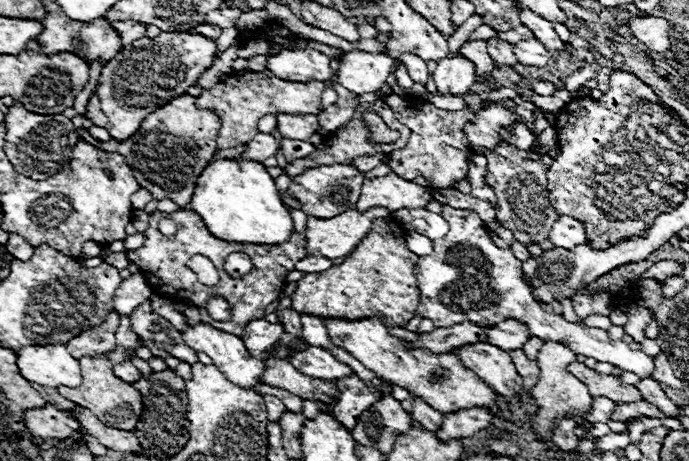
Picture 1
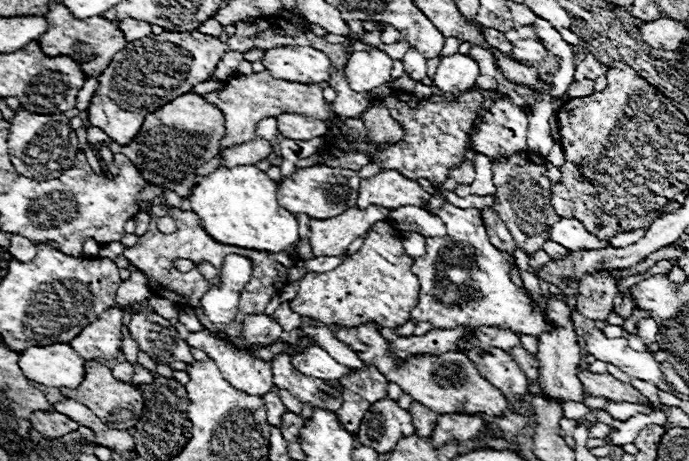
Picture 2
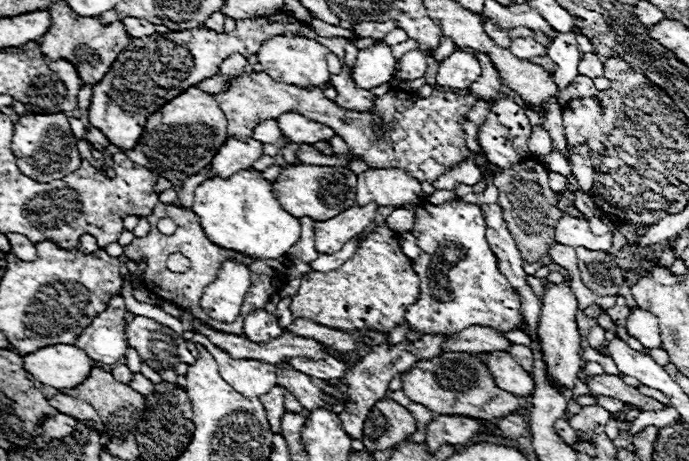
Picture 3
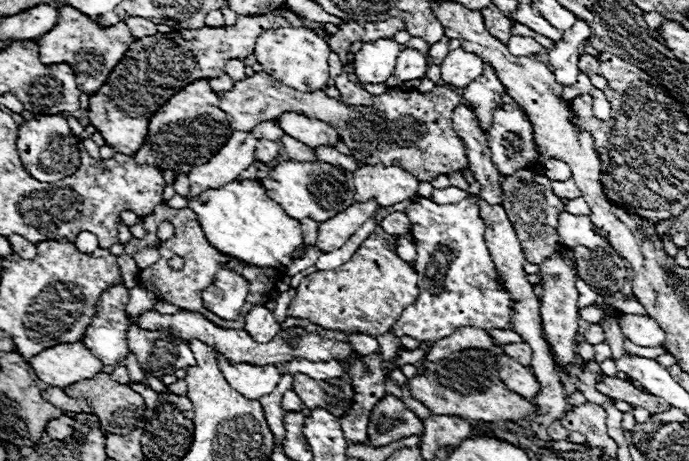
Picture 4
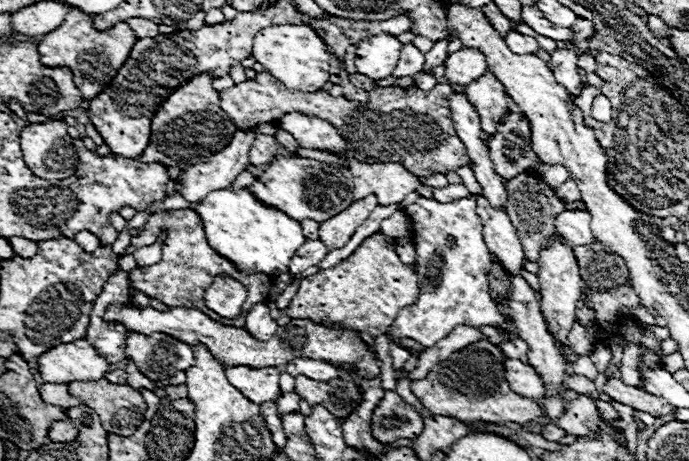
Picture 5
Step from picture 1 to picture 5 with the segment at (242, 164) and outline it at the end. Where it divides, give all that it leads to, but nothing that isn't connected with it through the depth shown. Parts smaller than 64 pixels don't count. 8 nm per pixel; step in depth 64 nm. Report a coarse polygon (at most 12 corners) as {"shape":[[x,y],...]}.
{"shape":[[246,188],[200,202],[210,246],[246,274],[286,274],[300,222]]}

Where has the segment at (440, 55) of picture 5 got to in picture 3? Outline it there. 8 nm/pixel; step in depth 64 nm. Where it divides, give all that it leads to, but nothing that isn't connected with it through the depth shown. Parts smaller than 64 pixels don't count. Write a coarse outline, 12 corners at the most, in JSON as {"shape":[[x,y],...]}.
{"shape":[[446,36],[434,50],[432,58],[442,62],[454,52],[454,42]]}

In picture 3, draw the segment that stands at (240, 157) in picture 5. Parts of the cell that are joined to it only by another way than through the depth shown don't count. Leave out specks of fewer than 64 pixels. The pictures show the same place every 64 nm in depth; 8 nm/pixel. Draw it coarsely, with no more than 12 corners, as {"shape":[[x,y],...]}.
{"shape":[[230,138],[210,162],[208,178],[228,178],[262,156],[262,142]]}

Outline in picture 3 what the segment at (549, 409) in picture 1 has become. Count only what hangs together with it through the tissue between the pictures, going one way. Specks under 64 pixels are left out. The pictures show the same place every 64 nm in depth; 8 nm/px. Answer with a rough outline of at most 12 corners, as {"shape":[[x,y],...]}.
{"shape":[[570,278],[546,286],[538,338],[560,388],[582,366]]}

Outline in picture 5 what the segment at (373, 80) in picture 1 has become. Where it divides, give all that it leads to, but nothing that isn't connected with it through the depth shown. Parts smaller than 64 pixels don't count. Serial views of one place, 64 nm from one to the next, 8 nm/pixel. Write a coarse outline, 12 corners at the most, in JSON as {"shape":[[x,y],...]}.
{"shape":[[386,32],[356,42],[356,68],[392,76],[402,42]]}

